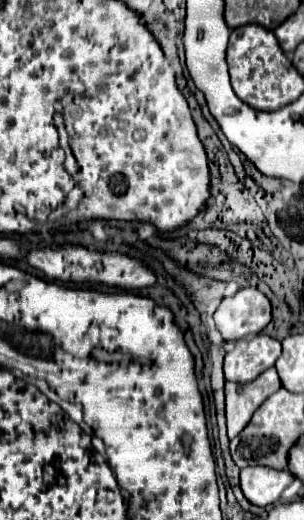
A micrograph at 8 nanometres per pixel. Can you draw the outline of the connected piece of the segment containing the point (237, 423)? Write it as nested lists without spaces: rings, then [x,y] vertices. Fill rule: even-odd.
[[[268,368],[256,380],[248,384],[226,382],[226,420],[228,420],[228,438],[234,438],[250,422],[256,408],[280,388],[280,378],[276,368]]]

